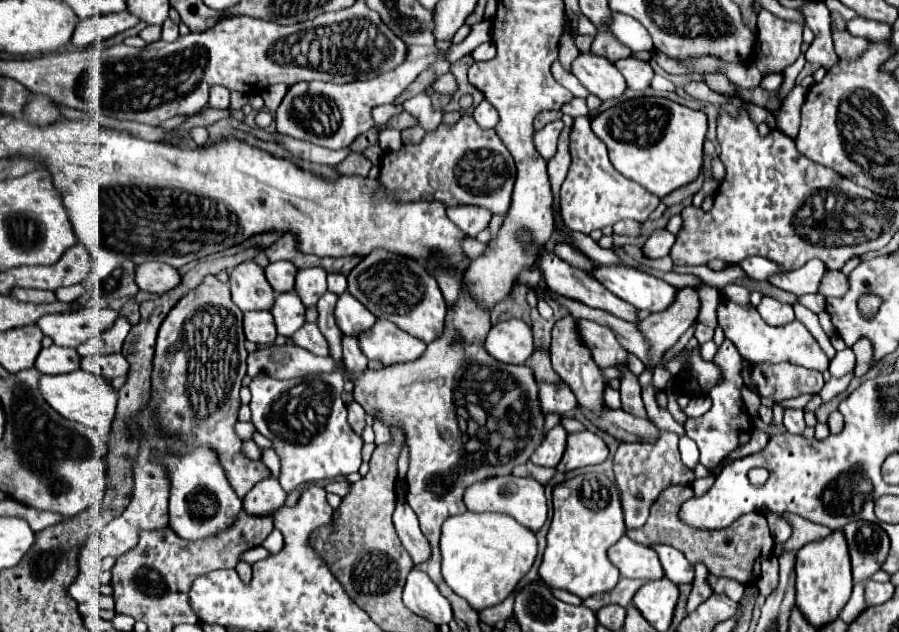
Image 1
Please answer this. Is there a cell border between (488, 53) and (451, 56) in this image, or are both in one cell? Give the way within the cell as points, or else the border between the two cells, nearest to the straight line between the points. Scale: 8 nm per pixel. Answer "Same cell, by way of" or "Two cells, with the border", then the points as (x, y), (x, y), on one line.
Two cells, with the border (471, 54), (481, 44), (492, 41)

